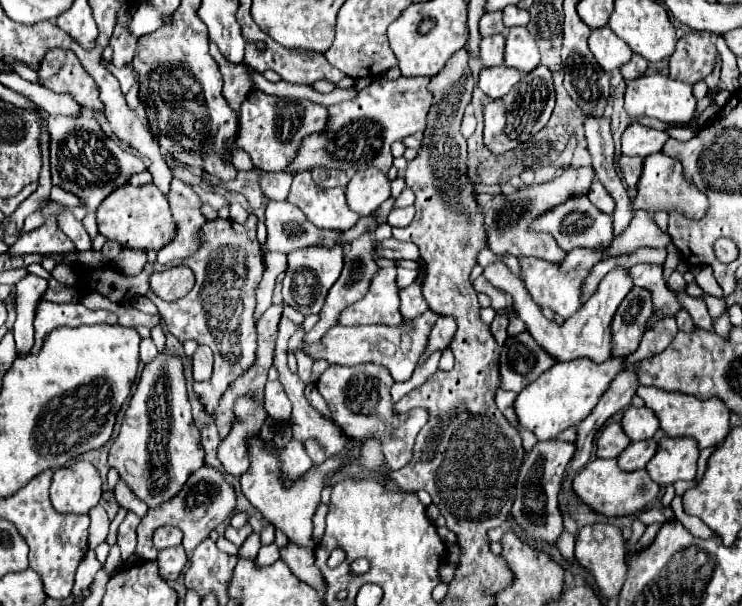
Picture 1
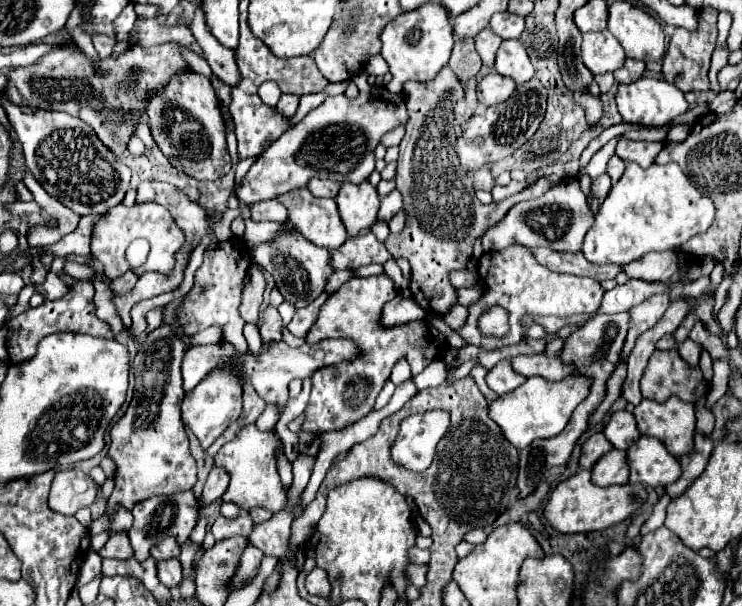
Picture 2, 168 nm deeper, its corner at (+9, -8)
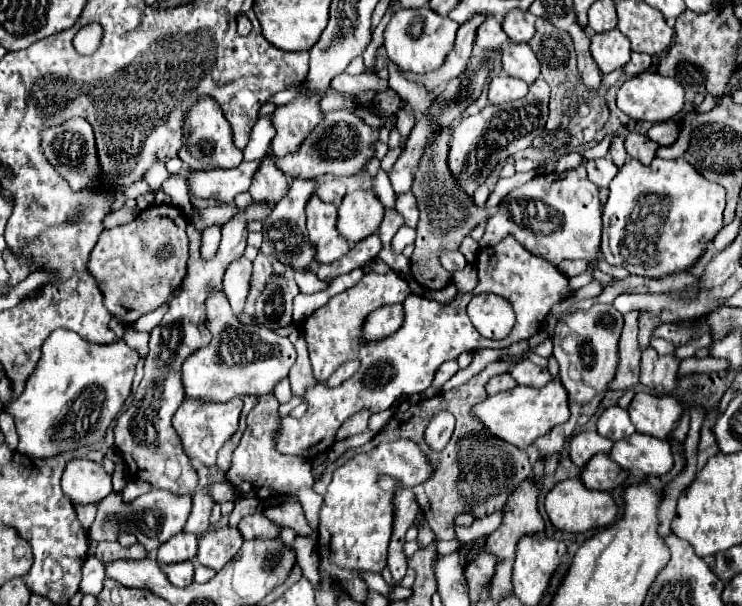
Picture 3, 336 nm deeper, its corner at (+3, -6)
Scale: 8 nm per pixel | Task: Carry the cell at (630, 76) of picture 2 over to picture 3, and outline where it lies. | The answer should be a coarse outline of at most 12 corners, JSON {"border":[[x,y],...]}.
{"border":[[632,53],[632,59],[622,67],[628,77],[648,71],[650,55]]}

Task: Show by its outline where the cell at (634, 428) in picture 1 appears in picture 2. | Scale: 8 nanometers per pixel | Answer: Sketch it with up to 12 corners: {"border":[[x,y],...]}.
{"border":[[628,411],[610,415],[602,433],[616,449],[628,449],[640,431]]}

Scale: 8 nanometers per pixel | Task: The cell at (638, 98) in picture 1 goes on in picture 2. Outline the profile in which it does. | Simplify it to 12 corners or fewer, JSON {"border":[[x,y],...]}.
{"border":[[640,77],[620,85],[624,123],[664,127],[688,111],[680,89]]}

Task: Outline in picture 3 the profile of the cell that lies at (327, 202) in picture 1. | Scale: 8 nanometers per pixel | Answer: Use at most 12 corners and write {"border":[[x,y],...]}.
{"border":[[310,197],[308,241],[316,263],[350,251],[336,229],[336,207]]}

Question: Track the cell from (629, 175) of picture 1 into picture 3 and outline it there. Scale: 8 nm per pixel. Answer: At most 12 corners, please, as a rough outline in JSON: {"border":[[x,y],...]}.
{"border":[[624,135],[612,137],[610,153],[616,167],[626,163]]}

